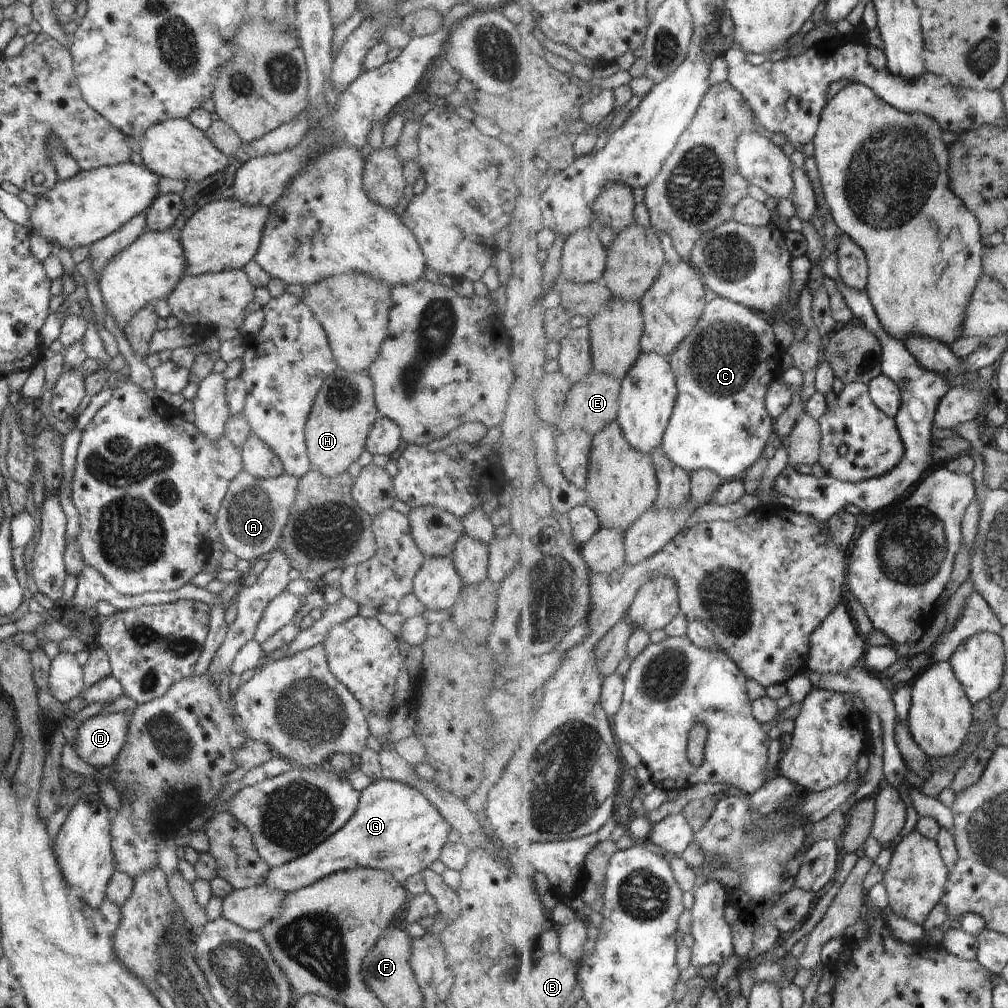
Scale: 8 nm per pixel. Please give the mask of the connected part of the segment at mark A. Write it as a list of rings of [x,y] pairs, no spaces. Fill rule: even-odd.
[[[246,470],[232,479],[217,512],[215,524],[225,548],[239,559],[252,563],[267,558],[280,543],[282,530],[290,516],[290,507],[296,498],[298,481],[288,472],[260,480],[250,476]]]

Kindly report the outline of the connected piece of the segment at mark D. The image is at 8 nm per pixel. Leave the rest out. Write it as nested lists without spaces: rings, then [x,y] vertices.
[[[122,711],[80,721],[75,747],[78,758],[94,768],[112,765],[126,742],[130,721]]]

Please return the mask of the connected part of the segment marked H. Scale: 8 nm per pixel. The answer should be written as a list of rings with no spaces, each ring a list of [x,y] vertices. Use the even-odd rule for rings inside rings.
[[[337,368],[334,374],[326,376],[324,384],[318,390],[305,428],[307,454],[312,466],[318,468],[324,476],[334,477],[346,472],[348,466],[352,466],[365,451],[368,432],[379,415],[373,393],[373,382],[368,372],[344,372],[342,368]]]

